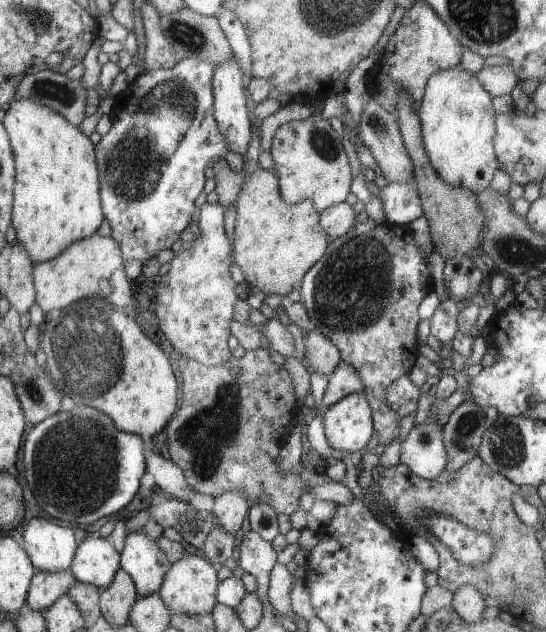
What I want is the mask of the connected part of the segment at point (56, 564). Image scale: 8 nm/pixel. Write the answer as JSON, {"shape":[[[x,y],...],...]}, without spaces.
{"shape":[[[29,516],[21,538],[25,549],[30,550],[30,558],[34,558],[33,567],[42,572],[67,572],[78,548],[74,532],[70,528],[60,528],[52,520]]]}

